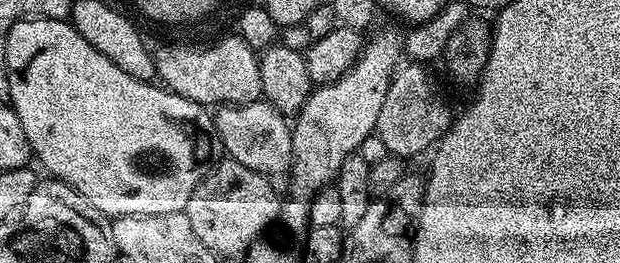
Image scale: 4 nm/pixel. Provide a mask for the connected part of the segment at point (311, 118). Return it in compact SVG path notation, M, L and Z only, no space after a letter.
M382 30L374 39L367 41L362 47L362 53L358 55L357 62L353 62L348 68L348 72L344 72L335 80L335 82L328 82L325 84L318 84L311 89L310 94L306 98L306 103L300 107L297 112L296 117L292 122L292 152L294 153L294 161L292 163L292 175L294 174L294 179L290 182L290 194L291 198L281 203L280 206L280 222L281 225L286 225L292 233L298 234L298 236L305 235L308 227L310 226L310 203L314 195L318 193L319 190L323 190L325 186L331 185L337 179L338 173L340 172L340 164L344 164L344 160L348 155L353 154L358 151L360 144L364 144L364 140L372 133L375 133L377 128L377 121L379 119L380 108L383 107L384 98L387 95L388 86L390 84L390 79L395 74L396 63L398 61L398 54L400 58L400 34L397 34L394 30Z

